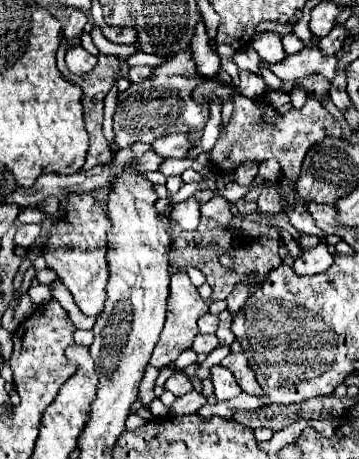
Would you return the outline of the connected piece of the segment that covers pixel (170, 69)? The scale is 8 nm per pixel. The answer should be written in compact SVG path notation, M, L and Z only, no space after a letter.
M185 50L169 58L163 66L157 66L153 74L141 84L131 84L125 92L119 92L113 114L117 146L127 148L135 142L151 144L155 138L175 132L201 132L209 120L209 106L199 106L191 100L191 92L199 82L201 76L195 70L191 50Z

